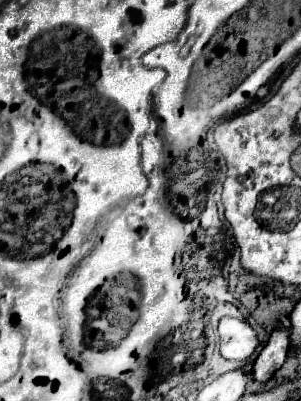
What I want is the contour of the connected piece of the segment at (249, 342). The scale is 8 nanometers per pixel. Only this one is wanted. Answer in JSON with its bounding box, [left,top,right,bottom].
[218,318,258,360]

